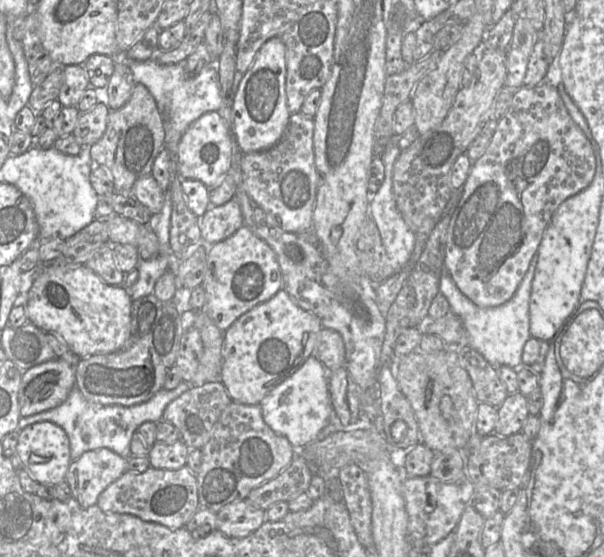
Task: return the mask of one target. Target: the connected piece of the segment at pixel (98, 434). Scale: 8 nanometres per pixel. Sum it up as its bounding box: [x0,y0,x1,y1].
[16,382,191,461]

